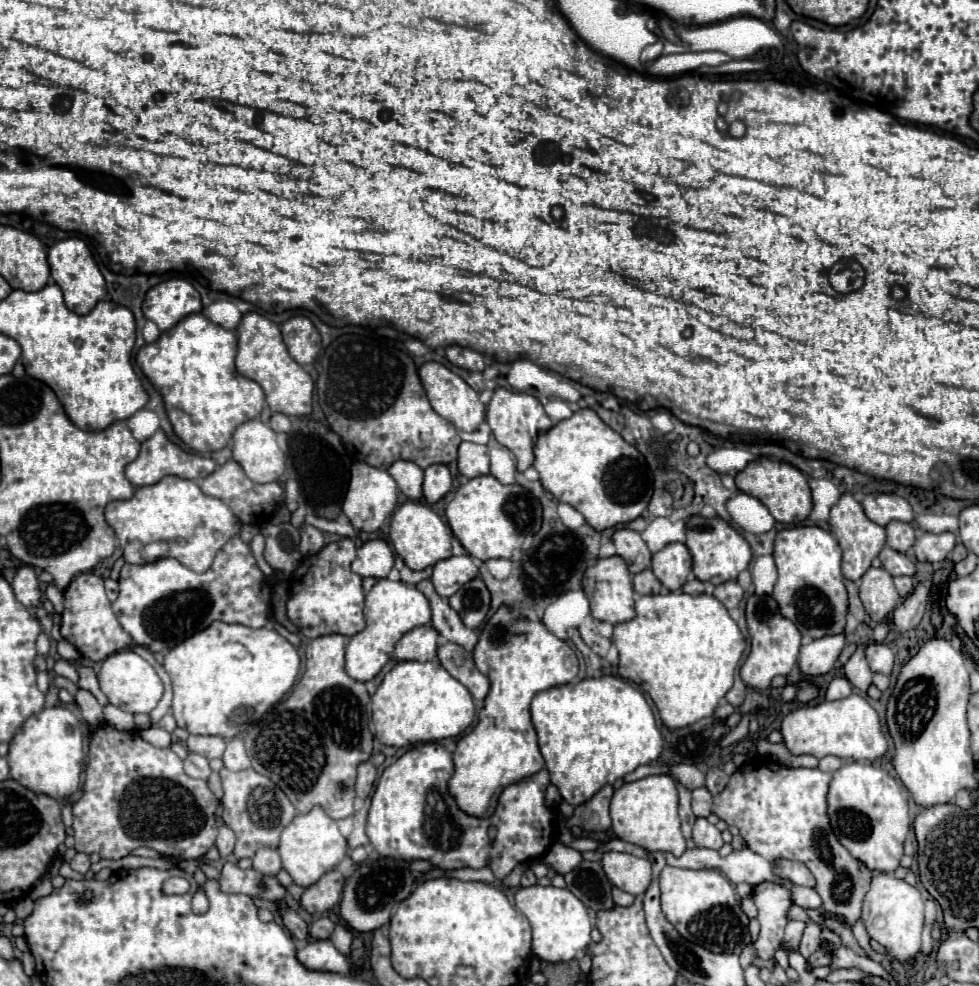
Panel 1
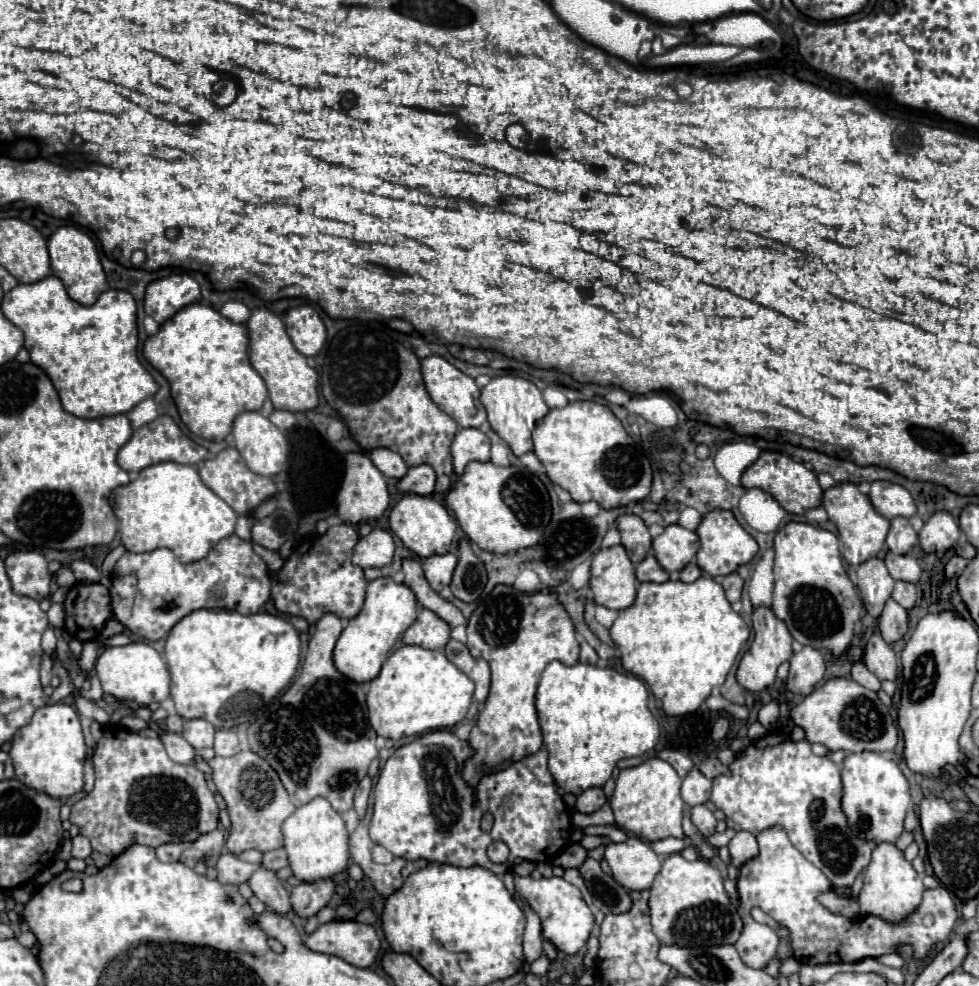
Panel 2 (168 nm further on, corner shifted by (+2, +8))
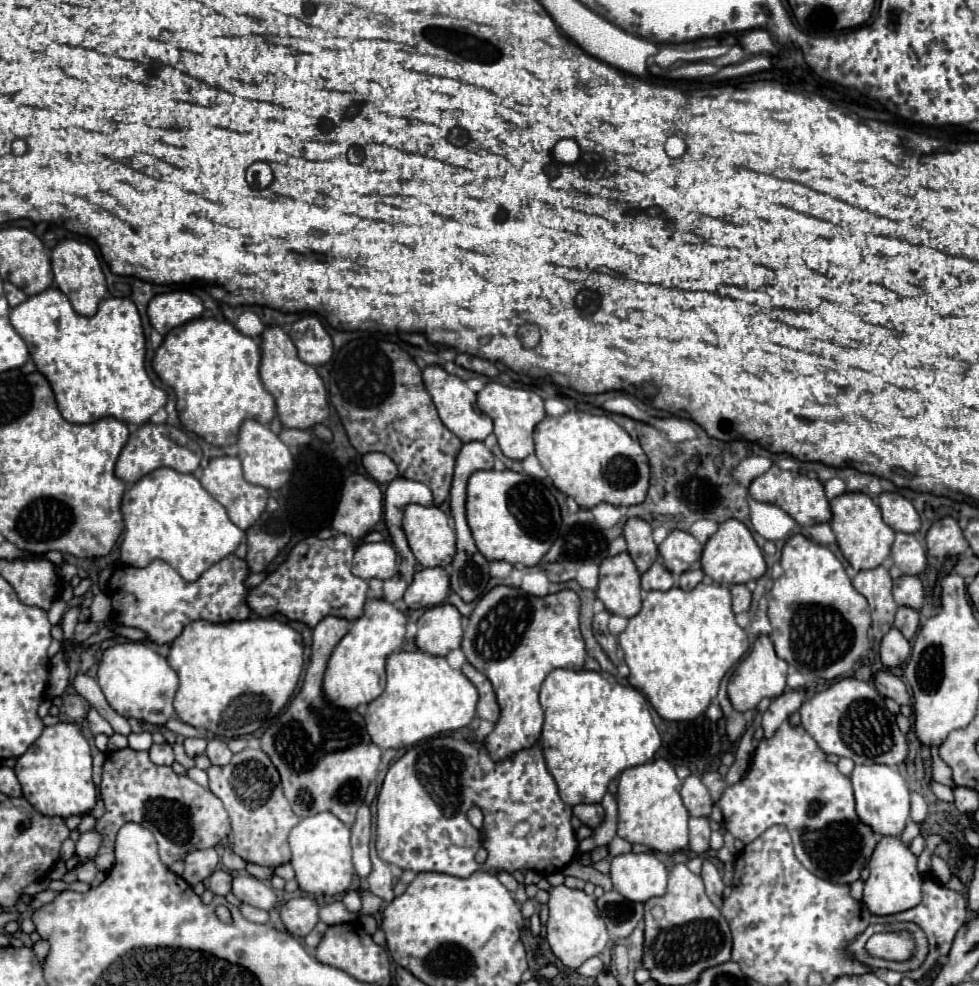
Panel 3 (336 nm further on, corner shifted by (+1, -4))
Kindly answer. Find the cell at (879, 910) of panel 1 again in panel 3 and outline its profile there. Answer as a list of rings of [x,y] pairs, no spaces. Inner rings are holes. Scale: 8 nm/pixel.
[[[883,836],[869,860],[869,878],[865,882],[863,902],[871,914],[897,914],[913,908],[921,900],[921,874],[917,870],[917,856],[911,852],[909,844],[895,836]]]

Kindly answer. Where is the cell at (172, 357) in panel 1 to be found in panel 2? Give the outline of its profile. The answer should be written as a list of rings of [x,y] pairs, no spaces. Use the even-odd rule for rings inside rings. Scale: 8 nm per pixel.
[[[190,304],[182,310],[178,310],[174,314],[174,320],[166,320],[160,326],[158,334],[150,336],[144,342],[142,354],[168,380],[170,392],[172,392],[172,398],[176,402],[176,408],[178,408],[182,422],[188,426],[188,430],[192,434],[202,436],[206,440],[224,440],[232,430],[234,418],[246,410],[260,410],[266,396],[268,396],[264,380],[250,366],[250,360],[248,360],[246,326],[224,318],[212,306]]]

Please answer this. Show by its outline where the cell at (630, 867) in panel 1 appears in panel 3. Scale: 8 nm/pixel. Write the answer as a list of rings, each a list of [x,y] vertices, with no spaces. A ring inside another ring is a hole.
[[[621,854],[611,860],[613,888],[631,902],[663,896],[669,872],[655,854]]]

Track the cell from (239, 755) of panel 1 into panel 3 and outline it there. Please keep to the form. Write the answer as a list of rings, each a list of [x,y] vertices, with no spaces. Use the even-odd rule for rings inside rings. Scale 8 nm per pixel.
[[[209,740],[205,754],[209,756],[211,764],[215,764],[215,766],[229,764],[229,760],[231,760],[231,756],[233,756],[233,752],[231,752],[221,740]]]

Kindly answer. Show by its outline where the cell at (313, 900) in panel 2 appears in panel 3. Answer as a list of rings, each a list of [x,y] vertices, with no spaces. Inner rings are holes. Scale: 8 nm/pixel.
[[[293,898],[281,908],[281,922],[291,936],[307,936],[319,922],[319,906],[313,898]]]

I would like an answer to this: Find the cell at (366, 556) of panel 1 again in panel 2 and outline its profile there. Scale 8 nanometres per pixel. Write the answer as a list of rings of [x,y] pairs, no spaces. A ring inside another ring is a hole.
[[[376,528],[368,536],[358,540],[352,562],[360,568],[370,568],[370,566],[382,568],[392,562],[392,556],[394,556],[392,536],[386,530]]]

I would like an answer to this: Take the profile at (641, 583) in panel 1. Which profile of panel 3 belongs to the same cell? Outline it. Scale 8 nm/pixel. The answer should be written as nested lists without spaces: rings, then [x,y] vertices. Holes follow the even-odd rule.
[[[655,562],[643,576],[641,576],[641,588],[643,590],[669,590],[675,586],[673,574],[659,562]]]

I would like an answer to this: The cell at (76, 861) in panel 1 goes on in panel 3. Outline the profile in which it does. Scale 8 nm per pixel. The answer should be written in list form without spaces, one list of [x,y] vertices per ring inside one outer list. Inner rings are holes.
[[[97,830],[83,832],[81,838],[77,840],[77,854],[79,854],[81,862],[89,860],[89,858],[95,858],[99,846],[101,846],[101,834]]]

